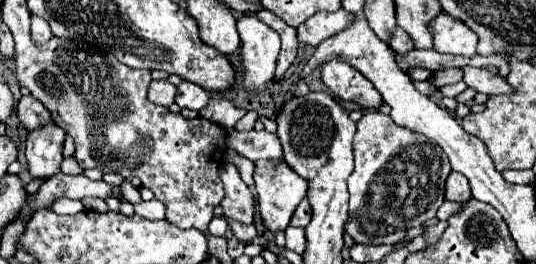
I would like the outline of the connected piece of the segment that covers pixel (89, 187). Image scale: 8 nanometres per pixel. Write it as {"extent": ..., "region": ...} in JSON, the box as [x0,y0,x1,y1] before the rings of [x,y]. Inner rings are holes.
{"extent":[21,173,123,215],"region":[[[57,173],[57,177],[47,179],[33,197],[27,197],[25,207],[21,209],[21,215],[29,215],[37,209],[47,209],[59,197],[71,197],[71,199],[101,197],[101,199],[105,199],[109,195],[117,197],[117,199],[123,199],[121,189],[113,187],[113,185],[107,185],[105,181],[91,181],[85,175]]]}

